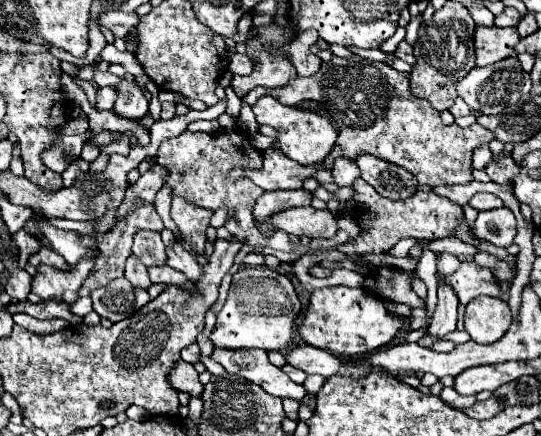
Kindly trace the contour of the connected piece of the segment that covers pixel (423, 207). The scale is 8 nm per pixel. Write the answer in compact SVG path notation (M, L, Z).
M361 178L353 182L353 200L355 200L355 212L363 218L363 214L371 216L367 230L359 232L357 238L351 238L345 244L335 246L335 250L351 256L351 254L383 254L389 248L393 248L401 238L417 238L417 240L435 240L435 238L447 238L455 234L457 224L465 224L465 216L459 204L445 200L437 196L435 192L415 192L407 200L389 200L375 192L375 188Z

